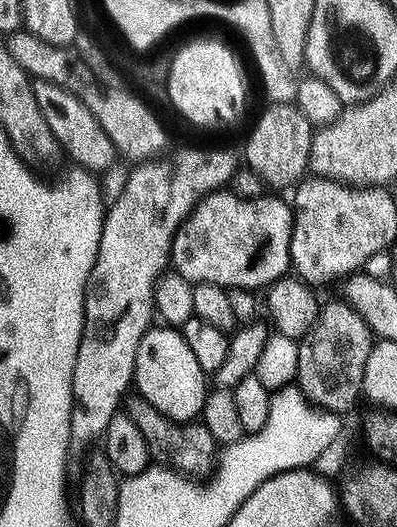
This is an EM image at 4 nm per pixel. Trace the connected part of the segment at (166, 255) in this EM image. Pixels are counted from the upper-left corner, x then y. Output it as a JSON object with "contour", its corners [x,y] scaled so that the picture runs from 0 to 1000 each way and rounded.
{"contour":[[[448,283],[431,298],[418,296],[368,302],[340,311],[348,315],[330,324],[307,368],[280,389],[275,383],[257,414],[252,469],[217,539],[207,641],[191,666],[181,715],[189,770],[171,787],[171,852],[179,861],[214,861],[229,850],[224,844],[264,824],[272,803],[287,793],[287,786],[300,782],[302,767],[330,736],[348,662],[358,655],[363,636],[383,620],[385,609],[378,607],[393,602],[388,552],[421,509],[418,495],[423,503],[431,493],[448,435],[516,374],[552,364],[567,353],[559,349],[567,343],[572,349],[594,326],[587,294],[567,290],[559,283]]]}

